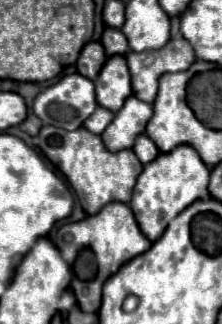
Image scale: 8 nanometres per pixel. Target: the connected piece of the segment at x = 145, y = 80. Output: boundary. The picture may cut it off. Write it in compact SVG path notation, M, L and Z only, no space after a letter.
M173 37L167 41L167 47L159 51L143 51L143 53L127 53L127 67L131 71L131 87L137 99L145 103L153 103L157 95L157 81L163 73L187 71L195 61L195 53L191 43L183 37Z

